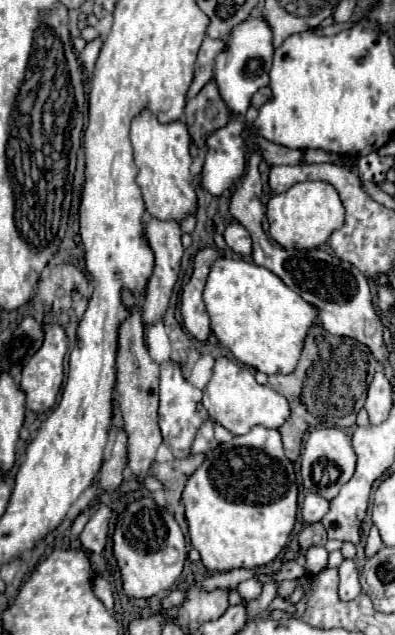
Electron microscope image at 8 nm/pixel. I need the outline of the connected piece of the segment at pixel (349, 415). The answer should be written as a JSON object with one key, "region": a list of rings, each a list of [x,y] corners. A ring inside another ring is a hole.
{"region":[[[313,326],[305,340],[305,348],[299,360],[299,366],[293,374],[273,374],[269,376],[269,386],[287,398],[291,406],[291,418],[279,428],[283,436],[285,456],[295,462],[299,458],[301,438],[309,426],[339,426],[349,428],[355,426],[357,412],[363,408],[367,398],[367,354],[365,346],[357,344],[349,338],[337,338],[325,332],[321,326]],[[323,336],[329,352],[321,352],[317,348],[317,338]]]}

